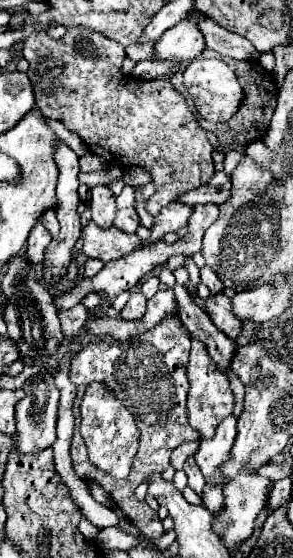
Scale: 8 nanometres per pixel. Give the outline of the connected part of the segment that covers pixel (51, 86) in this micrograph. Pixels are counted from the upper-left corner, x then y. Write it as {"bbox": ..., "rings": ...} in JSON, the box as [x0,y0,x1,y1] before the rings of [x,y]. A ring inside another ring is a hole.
{"bbox":[21,27,213,217],"rings":[[[83,27],[69,29],[61,41],[55,41],[45,31],[41,31],[27,37],[21,53],[29,61],[27,73],[35,91],[35,105],[41,109],[41,113],[45,113],[45,117],[61,121],[107,163],[113,163],[121,169],[141,167],[151,175],[157,191],[145,203],[149,215],[155,217],[181,193],[199,189],[213,177],[213,147],[195,115],[187,109],[183,95],[167,79],[135,81],[133,87],[125,87],[127,77],[121,73],[121,59],[125,59],[125,49],[117,41],[109,41],[103,33],[95,33]]]}

